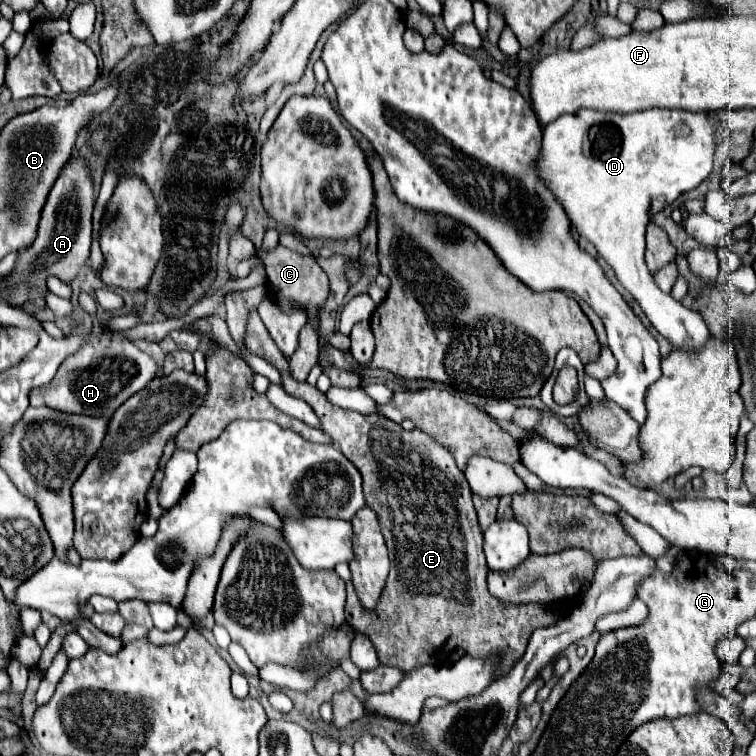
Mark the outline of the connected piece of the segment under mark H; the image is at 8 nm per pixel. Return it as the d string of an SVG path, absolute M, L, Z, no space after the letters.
M95 322L91 340L73 356L69 356L57 370L55 378L31 392L31 406L47 406L65 414L85 414L93 418L111 418L111 414L135 392L145 388L157 376L157 364L151 356L141 352L129 340L117 340L103 334L101 324Z

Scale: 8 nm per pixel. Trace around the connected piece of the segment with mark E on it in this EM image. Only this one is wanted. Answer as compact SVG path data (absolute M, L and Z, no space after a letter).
M253 310L247 320L245 344L251 354L265 358L281 372L283 388L289 394L303 398L307 404L311 404L311 408L321 420L323 430L331 436L333 444L345 454L345 458L349 458L357 466L357 470L363 476L365 502L377 514L379 528L389 548L391 572L375 612L363 609L353 583L346 582L346 608L350 612L352 626L357 632L367 634L373 640L375 648L399 648L399 658L411 658L411 660L399 660L399 664L409 664L409 670L423 666L425 656L443 656L449 648L465 648L469 656L483 658L483 660L487 660L491 654L501 654L503 676L507 676L511 672L511 666L515 666L515 662L519 662L521 654L525 652L531 632L535 628L553 626L561 618L561 612L559 612L559 604L553 604L553 608L551 604L511 606L491 596L485 582L487 564L481 550L481 530L471 502L471 488L465 480L465 474L457 468L453 456L417 428L413 432L405 432L397 422L391 422L381 414L363 416L353 410L343 410L331 404L327 396L321 390L317 390L317 386L311 386L307 382L295 382L295 378L291 378L287 358L281 352L277 352L277 346L271 340L257 310Z

